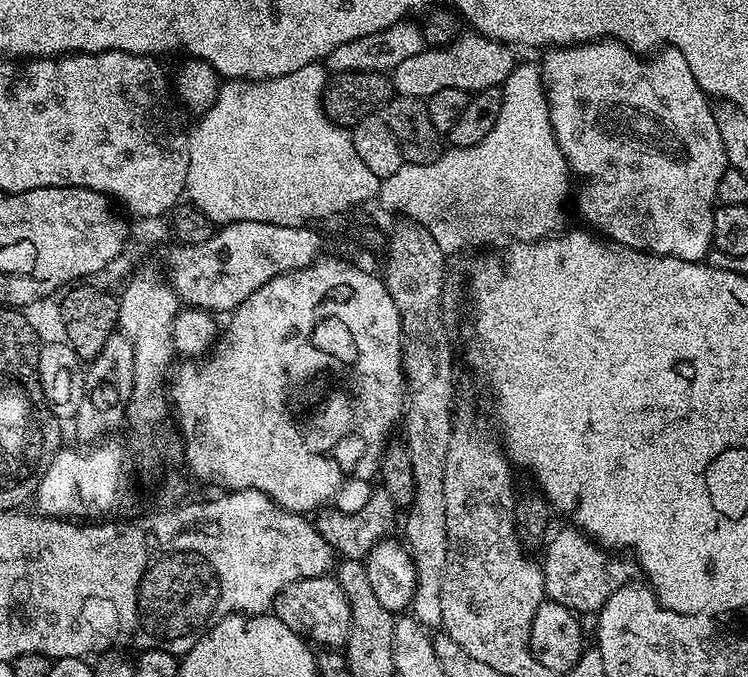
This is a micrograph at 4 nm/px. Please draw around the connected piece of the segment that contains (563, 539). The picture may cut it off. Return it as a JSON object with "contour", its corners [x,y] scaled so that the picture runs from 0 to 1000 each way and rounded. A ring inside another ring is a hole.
{"contour":[[[758,777],[730,804],[733,817],[725,826],[727,840],[727,879],[742,892],[757,895],[767,905],[801,905],[802,898],[836,863],[849,858],[853,839],[844,826],[828,827],[828,820],[809,812],[785,786]]]}

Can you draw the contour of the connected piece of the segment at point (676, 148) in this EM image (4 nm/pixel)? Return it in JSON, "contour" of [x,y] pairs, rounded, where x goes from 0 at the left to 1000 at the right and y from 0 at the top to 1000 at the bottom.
{"contour":[[[822,56],[794,59],[789,65],[767,65],[758,71],[739,69],[729,75],[726,83],[727,133],[733,139],[735,180],[741,186],[743,208],[761,250],[769,258],[771,254],[782,266],[775,285],[771,290],[769,285],[767,290],[767,307],[770,301],[777,322],[787,331],[782,332],[795,340],[803,350],[838,366],[850,366],[854,372],[869,372],[873,378],[900,378],[913,384],[940,386],[945,380],[941,377],[945,375],[947,366],[949,372],[955,360],[955,309],[960,301],[957,294],[960,269],[976,244],[965,216],[965,198],[960,198],[960,180],[952,167],[953,155],[944,137],[933,127],[917,86],[912,86],[909,75],[897,68],[884,69],[870,86],[857,86]]]}

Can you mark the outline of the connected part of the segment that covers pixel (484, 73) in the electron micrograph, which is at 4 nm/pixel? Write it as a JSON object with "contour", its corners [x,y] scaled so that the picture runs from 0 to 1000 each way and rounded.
{"contour":[[[616,50],[599,69],[568,69],[567,75],[553,80],[553,86],[543,86],[543,92],[532,92],[532,97],[521,108],[524,129],[531,142],[563,145],[586,139],[586,133],[592,130],[612,130],[627,139],[635,139],[651,130],[668,130],[686,103],[684,77],[686,72],[680,66],[670,65],[666,59],[656,59],[640,50]]]}

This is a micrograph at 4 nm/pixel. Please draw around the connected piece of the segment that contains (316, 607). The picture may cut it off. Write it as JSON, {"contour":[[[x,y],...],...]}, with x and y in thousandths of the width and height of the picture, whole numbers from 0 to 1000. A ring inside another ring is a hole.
{"contour":[[[448,849],[404,854],[388,860],[364,888],[362,903],[378,922],[392,928],[418,953],[433,951],[428,954],[439,960],[455,960],[465,950],[468,889]]]}

